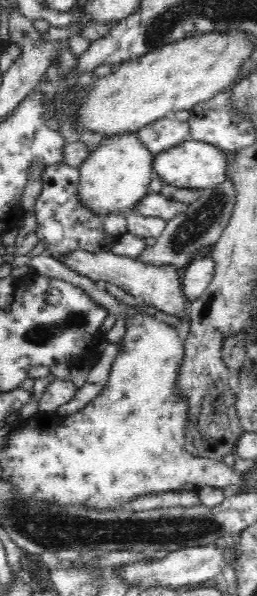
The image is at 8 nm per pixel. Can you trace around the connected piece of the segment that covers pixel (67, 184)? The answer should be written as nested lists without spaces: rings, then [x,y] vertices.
[[[63,163],[56,168],[47,168],[45,187],[35,201],[37,237],[45,240],[45,253],[61,262],[69,252],[76,249],[90,252],[110,251],[117,243],[112,240],[111,235],[103,232],[103,220],[80,202],[77,195],[79,174],[78,168]]]

